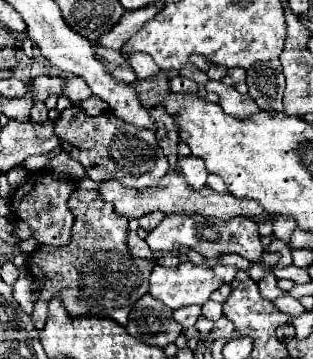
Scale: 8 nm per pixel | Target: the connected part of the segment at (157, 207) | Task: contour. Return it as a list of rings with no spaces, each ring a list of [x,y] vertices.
[[[169,171],[165,177],[163,177],[163,187],[151,187],[151,189],[143,189],[143,191],[137,191],[137,189],[123,189],[117,181],[99,181],[99,193],[103,197],[103,201],[109,201],[115,205],[115,213],[121,215],[121,217],[129,217],[129,219],[139,219],[141,215],[147,215],[147,213],[153,213],[153,211],[163,211],[165,215],[173,215],[173,213],[181,213],[181,215],[211,215],[211,217],[219,217],[219,219],[227,219],[227,217],[235,217],[235,213],[239,215],[245,215],[245,217],[251,217],[251,219],[257,219],[257,223],[261,225],[261,235],[271,235],[273,233],[273,227],[271,227],[271,215],[269,213],[263,213],[263,209],[259,209],[259,203],[257,201],[251,201],[251,199],[237,199],[233,197],[231,193],[217,193],[209,187],[201,189],[201,191],[193,191],[187,181],[183,179],[181,173],[177,171]]]

